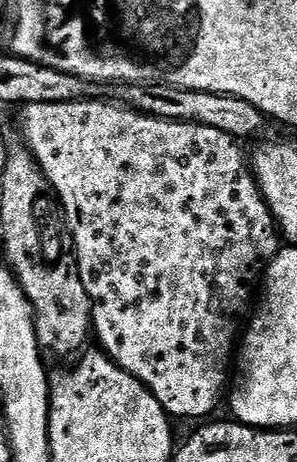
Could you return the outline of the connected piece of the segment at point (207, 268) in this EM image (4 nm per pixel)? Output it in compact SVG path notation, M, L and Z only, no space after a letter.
M113 100L97 101L28 103L21 114L24 145L29 147L29 151L41 165L46 183L57 193L57 198L65 209L65 218L69 221L70 232L73 233L73 246L77 249L75 265L83 280L83 288L87 288L87 296L93 301L91 330L95 338L101 341L100 349L109 355L115 365L138 378L174 419L208 419L212 415L209 413L216 408L221 393L223 398L230 385L231 367L234 365L235 351L239 346L243 319L254 301L255 291L266 265L277 255L279 249L278 227L274 223L269 205L261 195L252 169L247 165L246 151L245 154L241 151L242 143L238 139L227 132L219 132L219 128L207 128L194 122L176 122L150 114L140 114L138 110L131 110Z

